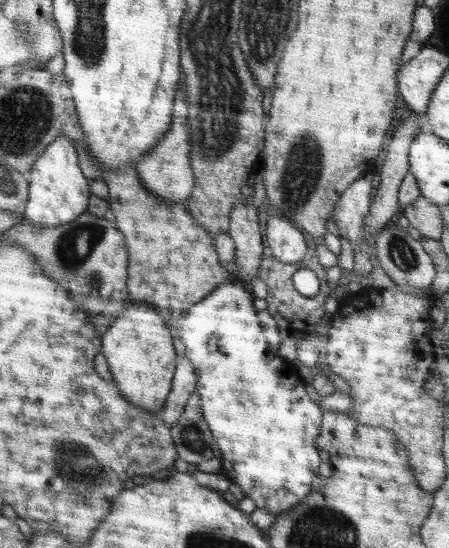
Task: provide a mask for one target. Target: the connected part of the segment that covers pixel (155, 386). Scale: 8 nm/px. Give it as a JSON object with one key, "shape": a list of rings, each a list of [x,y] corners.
{"shape":[[[140,300],[130,302],[130,309],[120,312],[119,316],[109,325],[109,328],[101,334],[101,352],[108,362],[113,382],[116,381],[116,387],[120,391],[120,395],[132,407],[142,408],[152,413],[160,413],[166,405],[175,374],[175,359],[177,357],[172,342],[173,335],[167,323],[158,315],[154,304],[142,303]]]}

